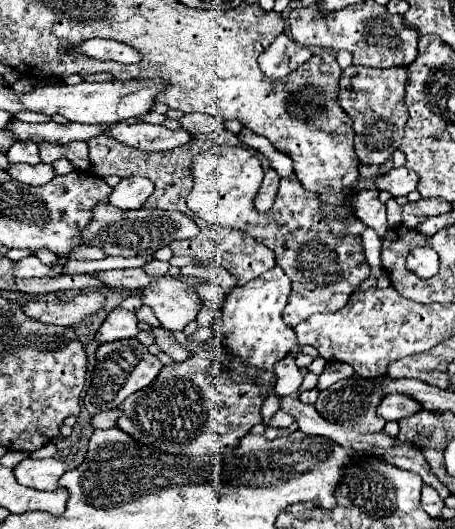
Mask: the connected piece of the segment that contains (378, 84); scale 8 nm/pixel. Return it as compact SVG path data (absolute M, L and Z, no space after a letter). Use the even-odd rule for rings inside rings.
M348 66L340 78L340 106L354 120L354 148L362 164L384 164L404 138L408 106L404 104L408 72L406 68L364 68Z

